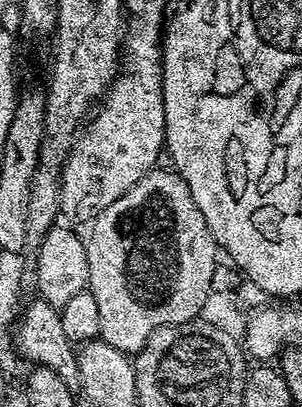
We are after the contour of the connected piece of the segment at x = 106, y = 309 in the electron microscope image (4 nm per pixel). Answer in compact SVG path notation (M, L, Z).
M154 168L143 175L136 184L127 188L119 200L107 204L103 212L99 212L97 217L92 219L89 230L89 238L84 239L85 251L87 252L87 272L89 273L88 290L95 296L95 305L99 307L99 328L101 333L99 338L111 344L111 348L123 351L126 354L136 354L143 348L143 344L155 332L164 326L178 326L184 322L194 321L204 311L205 305L209 303L213 286L213 273L217 270L217 254L219 247L217 241L211 236L207 228L207 220L203 220L203 212L199 212L199 204L195 204L195 196L191 196L191 188L181 178L180 174L172 168Z

